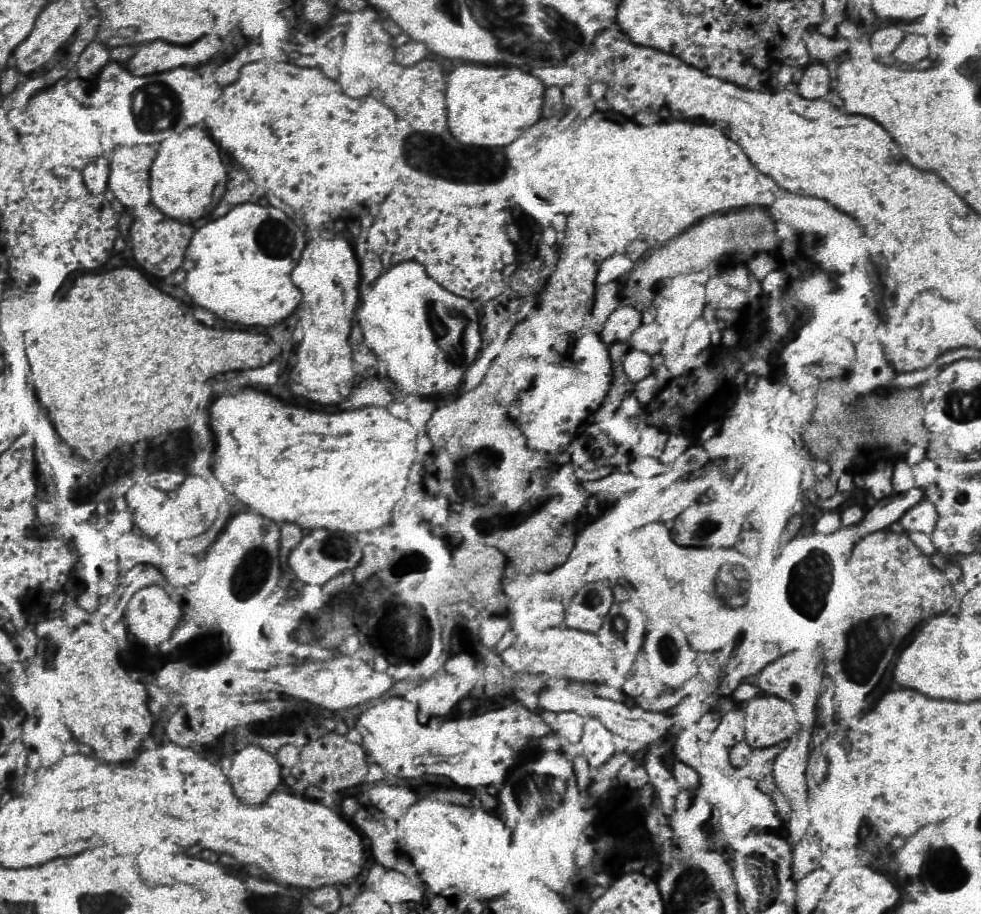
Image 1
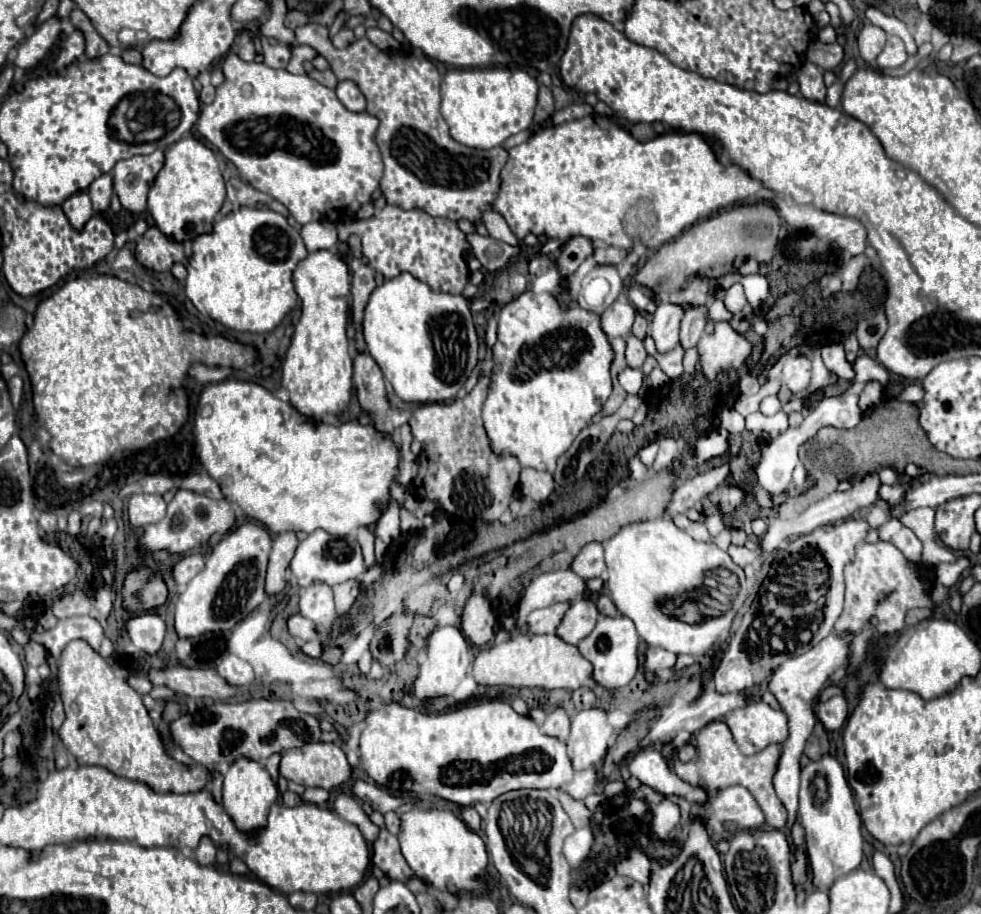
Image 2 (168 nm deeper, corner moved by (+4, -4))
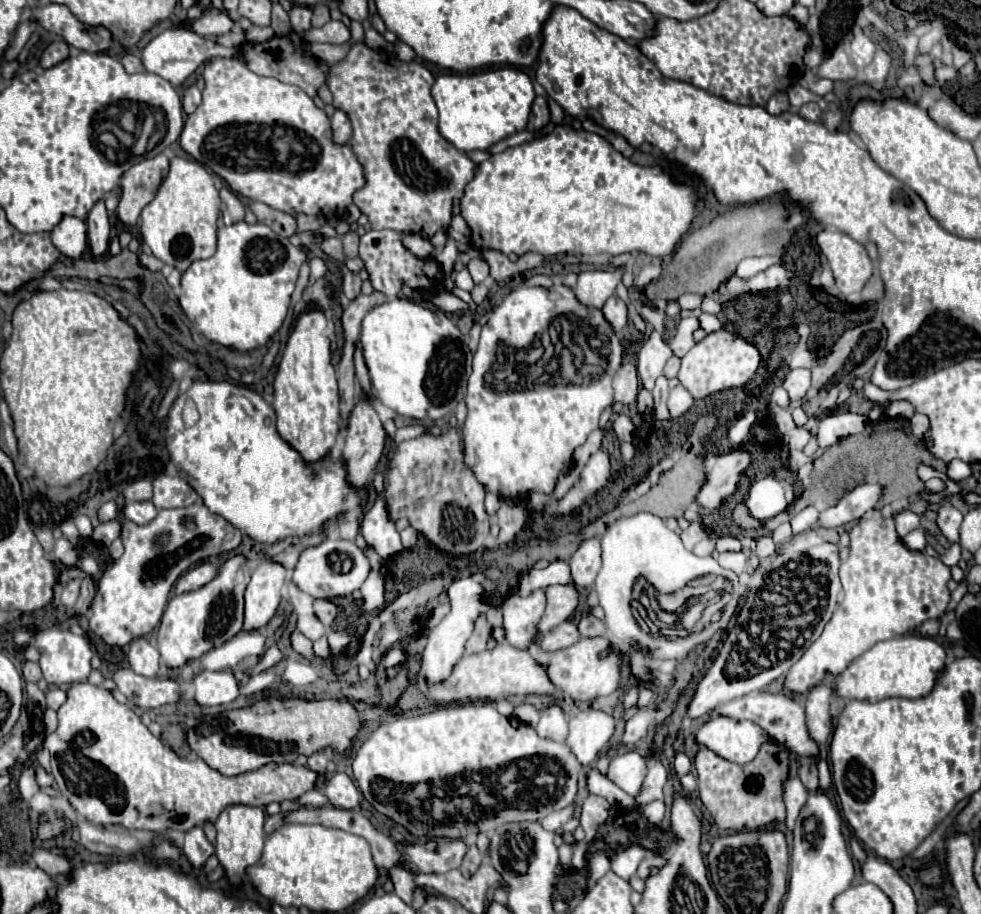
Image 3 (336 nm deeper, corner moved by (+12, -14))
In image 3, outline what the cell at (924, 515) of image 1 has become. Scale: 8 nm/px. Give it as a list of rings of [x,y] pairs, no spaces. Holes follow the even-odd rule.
[[[899,511],[895,515],[895,525],[897,525],[897,533],[899,537],[905,537],[909,531],[919,527],[919,517],[911,511]]]

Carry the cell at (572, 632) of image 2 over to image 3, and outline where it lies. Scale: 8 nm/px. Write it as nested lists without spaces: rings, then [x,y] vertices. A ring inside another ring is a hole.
[[[567,621],[567,623],[561,623],[559,627],[555,627],[553,631],[549,631],[541,641],[541,649],[543,651],[559,651],[559,649],[567,649],[571,647],[577,639],[581,637],[577,625],[573,621]]]

